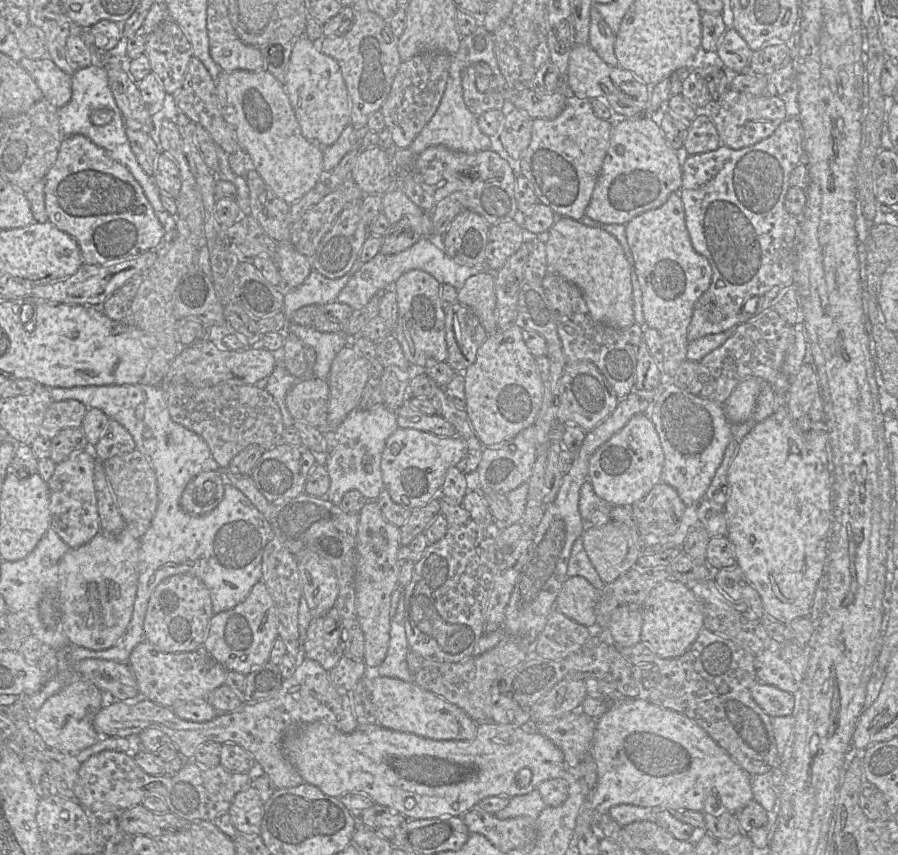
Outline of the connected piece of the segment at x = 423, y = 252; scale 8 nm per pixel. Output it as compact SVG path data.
M422 237L419 241L401 252L391 255L379 252L370 261L363 263L340 291L335 302L347 304L352 309L360 309L376 293L393 288L394 283L401 275L414 269L425 271L435 277L441 285L450 284L457 290L462 288L469 277L488 271L486 262L485 264L458 263L448 256L443 249L434 244L429 237Z

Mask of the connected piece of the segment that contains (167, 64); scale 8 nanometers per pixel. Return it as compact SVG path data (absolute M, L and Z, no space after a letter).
M172 19L160 22L152 32L145 35L145 40L144 54L149 59L151 72L159 76L166 93L175 93L182 86L189 61L193 57L190 41L180 26Z

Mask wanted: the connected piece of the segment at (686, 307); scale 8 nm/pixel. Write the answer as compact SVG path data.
M679 192L670 194L662 206L631 219L625 225L625 234L641 287L645 327L659 332L663 348L662 372L674 377L681 363L687 360L688 328L696 302L711 284L711 265L692 246Z

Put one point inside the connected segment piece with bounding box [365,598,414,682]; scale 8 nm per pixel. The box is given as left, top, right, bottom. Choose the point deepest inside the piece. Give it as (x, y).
(394, 665)

